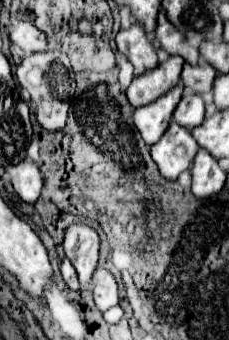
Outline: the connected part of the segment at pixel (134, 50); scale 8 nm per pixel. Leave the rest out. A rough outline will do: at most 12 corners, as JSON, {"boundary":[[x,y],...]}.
{"boundary":[[141,24],[117,32],[135,76],[155,68],[157,50]]}

